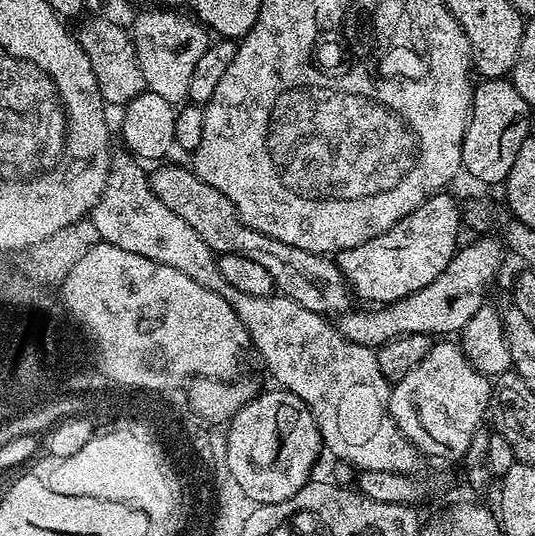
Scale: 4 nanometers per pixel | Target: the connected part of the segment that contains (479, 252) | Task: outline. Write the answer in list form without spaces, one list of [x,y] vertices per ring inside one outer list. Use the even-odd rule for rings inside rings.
[[[490,236],[475,237],[478,239],[471,246],[463,245],[455,250],[452,260],[448,260],[448,268],[444,268],[444,272],[440,272],[432,284],[424,284],[424,288],[377,308],[351,308],[346,313],[337,315],[339,332],[354,344],[371,348],[383,346],[385,342],[405,334],[457,335],[487,301],[486,288],[502,262],[503,243],[497,237],[486,237]]]

